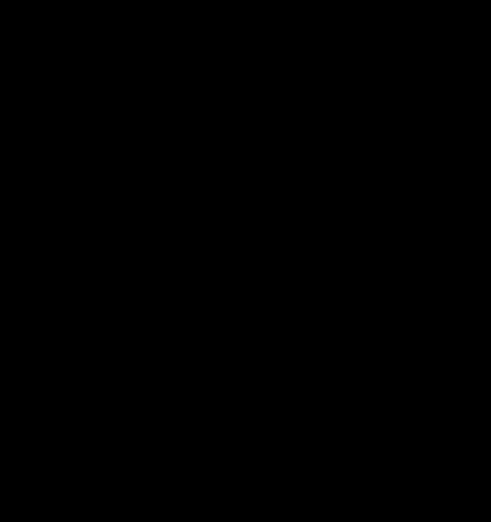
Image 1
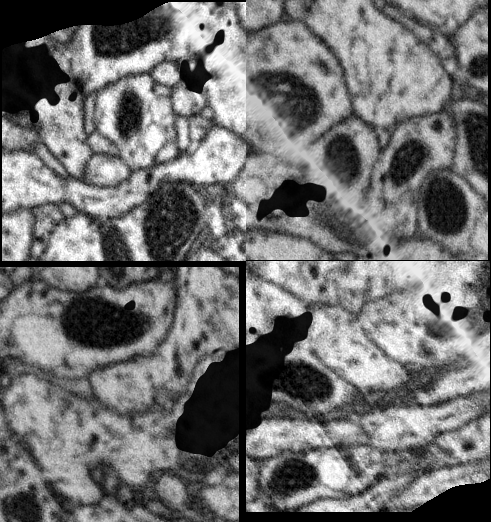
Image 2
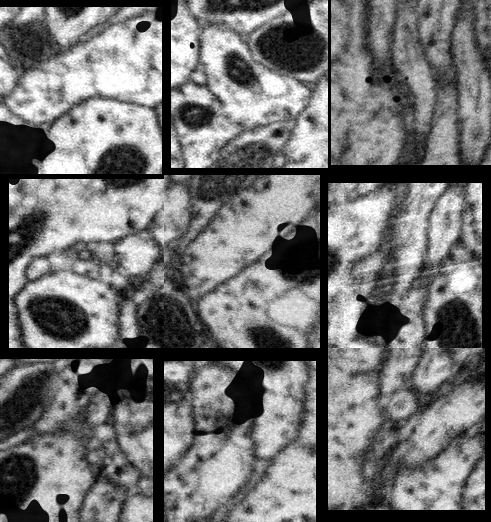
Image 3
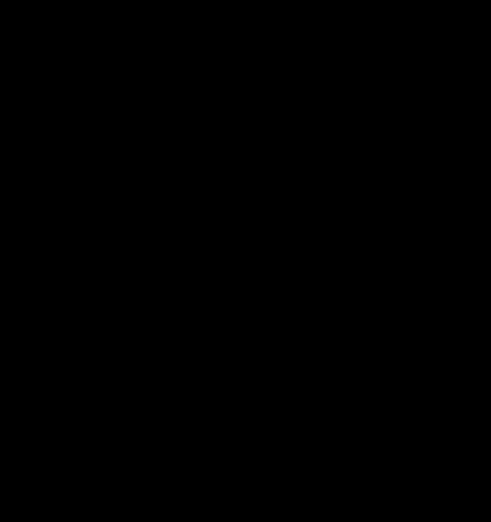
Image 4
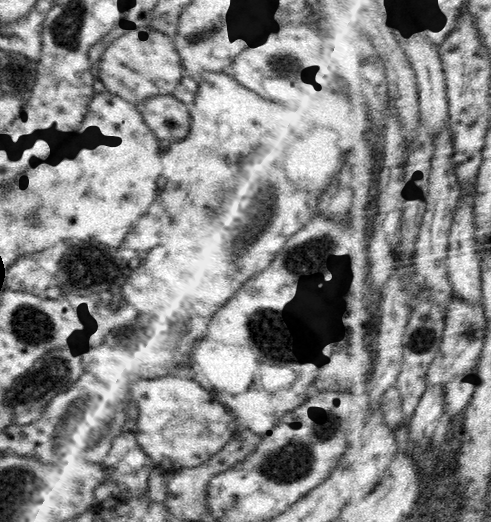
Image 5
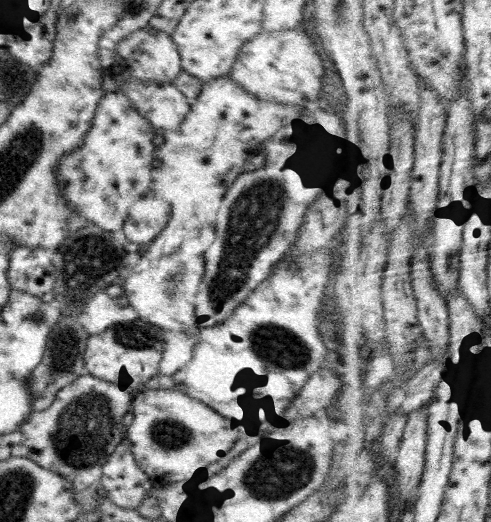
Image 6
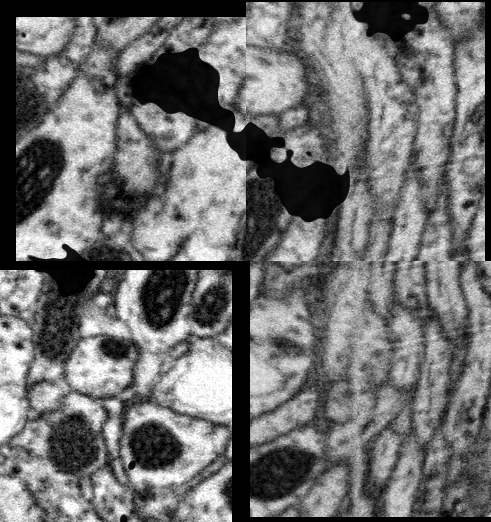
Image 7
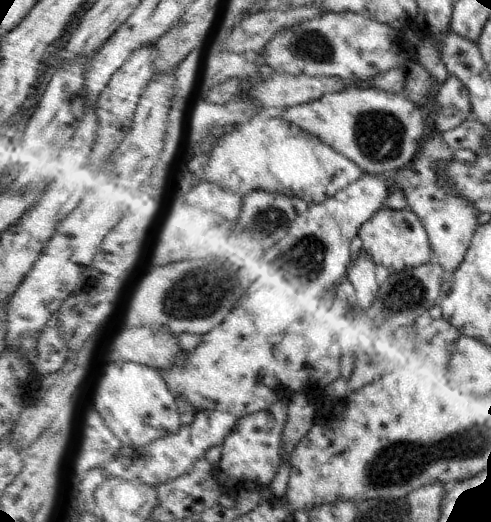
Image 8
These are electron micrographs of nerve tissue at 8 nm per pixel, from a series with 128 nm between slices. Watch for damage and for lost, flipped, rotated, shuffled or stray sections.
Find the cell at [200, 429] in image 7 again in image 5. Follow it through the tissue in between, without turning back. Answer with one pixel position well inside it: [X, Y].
[181, 425]

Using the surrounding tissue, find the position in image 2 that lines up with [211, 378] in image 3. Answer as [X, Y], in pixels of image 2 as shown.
[138, 293]

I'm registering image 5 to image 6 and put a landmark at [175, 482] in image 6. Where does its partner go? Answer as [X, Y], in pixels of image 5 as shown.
[180, 474]

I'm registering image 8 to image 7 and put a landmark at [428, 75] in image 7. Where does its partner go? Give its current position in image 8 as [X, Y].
[20, 340]

